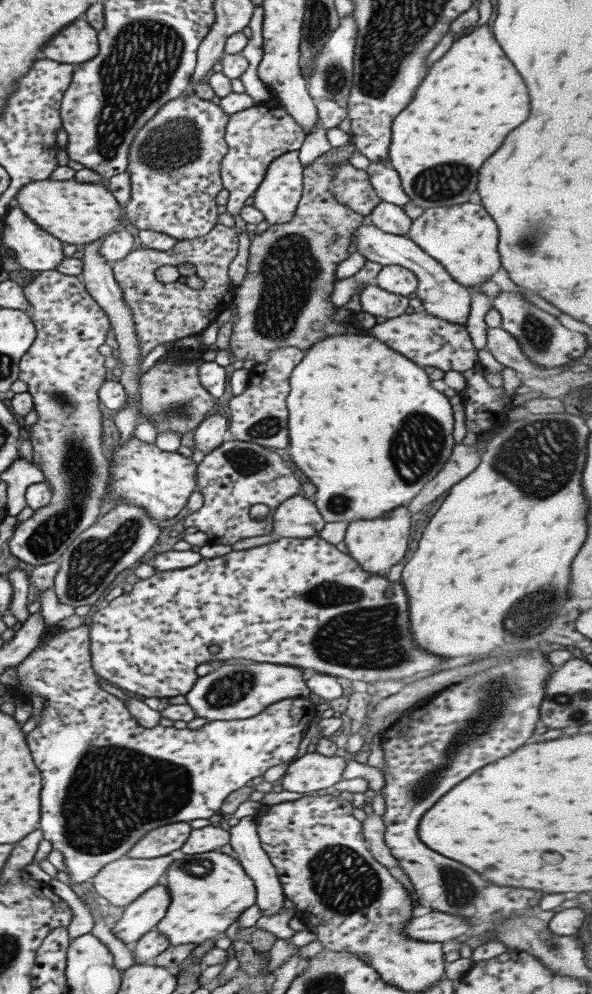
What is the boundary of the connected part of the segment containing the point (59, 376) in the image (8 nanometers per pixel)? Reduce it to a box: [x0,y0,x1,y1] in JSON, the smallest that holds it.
[9,269,110,566]

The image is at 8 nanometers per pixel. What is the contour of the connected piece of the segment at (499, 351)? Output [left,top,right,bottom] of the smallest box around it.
[486,326,546,376]

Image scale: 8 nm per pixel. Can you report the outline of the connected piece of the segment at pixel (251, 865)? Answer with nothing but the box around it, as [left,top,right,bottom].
[230,815,284,916]

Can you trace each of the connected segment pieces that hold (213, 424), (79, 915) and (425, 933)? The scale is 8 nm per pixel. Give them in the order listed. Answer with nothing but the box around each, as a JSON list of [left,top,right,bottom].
[[192,411,229,454],[50,878,95,941],[402,911,470,942]]

